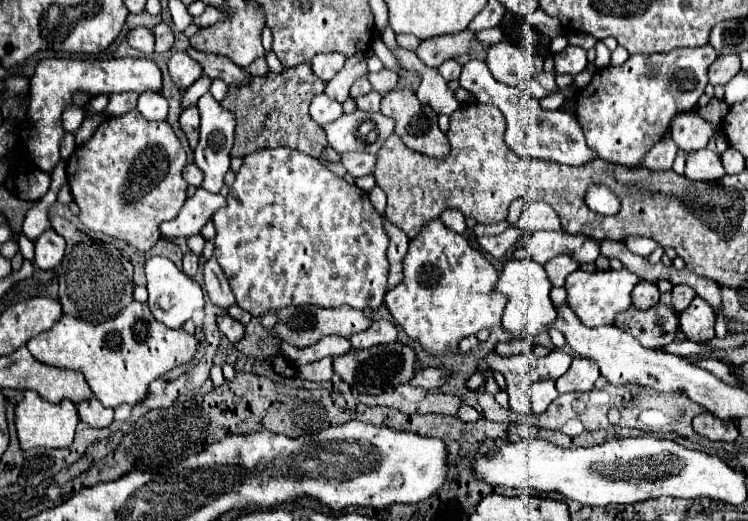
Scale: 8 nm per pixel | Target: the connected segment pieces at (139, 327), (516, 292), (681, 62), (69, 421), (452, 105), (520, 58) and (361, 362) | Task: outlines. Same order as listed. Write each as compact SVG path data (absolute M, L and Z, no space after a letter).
M131 303L123 313L115 315L105 323L87 323L69 315L63 315L59 325L33 337L27 343L31 355L53 367L83 371L93 395L105 407L139 405L149 395L153 381L175 369L177 365L189 363L197 353L197 339L183 329L167 329L161 321L151 315L147 303Z
M531 257L521 259L521 261L509 259L505 263L505 267L495 283L495 293L507 297L501 325L503 325L503 331L511 339L535 341L541 331L547 331L551 327L551 323L557 319L557 309L553 307L553 303L549 299L549 291L551 291L551 283L549 283L549 277L541 263L533 261Z
M711 45L675 49L661 55L635 55L621 67L605 67L577 95L577 121L585 131L589 149L609 163L637 167L651 147L661 141L673 117L697 107L707 87L707 69L717 59Z
M25 391L25 399L17 403L15 407L15 425L17 425L17 437L21 443L21 449L35 449L35 447L45 447L45 449L67 449L73 445L75 439L75 429L79 423L79 413L75 403L69 399L53 405L45 401L37 391Z
M397 49L395 51L399 55L399 59L403 63L407 63L407 69L411 71L419 71L423 75L423 81L417 89L417 99L431 107L435 113L443 113L443 115L451 115L459 109L459 103L453 95L453 91L449 89L447 81L439 75L439 71L435 69L427 69L423 65L423 61L419 61L419 57L415 57L415 53L411 51L405 51L405 49Z
M505 41L489 47L485 63L489 65L493 77L505 85L519 85L535 75L533 55Z
M389 343L389 345L375 345L371 349L351 349L345 355L333 359L333 371L349 383L357 393L381 395L383 391L409 383L415 371L415 351L403 343Z

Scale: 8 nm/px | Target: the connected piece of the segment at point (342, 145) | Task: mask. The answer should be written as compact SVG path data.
M355 111L351 115L339 117L325 127L329 145L337 153L359 151L359 153L377 153L385 139L393 133L395 121L387 119L383 113L363 113Z

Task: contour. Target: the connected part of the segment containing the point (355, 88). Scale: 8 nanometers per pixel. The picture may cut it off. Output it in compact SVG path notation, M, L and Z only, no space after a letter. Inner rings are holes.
M361 77L357 79L353 85L351 85L351 97L361 97L361 95L367 95L371 93L371 83L367 81L367 77Z

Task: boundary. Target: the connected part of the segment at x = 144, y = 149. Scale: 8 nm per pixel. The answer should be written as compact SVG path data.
M139 111L107 117L93 137L67 161L67 181L73 201L81 209L81 223L123 239L139 251L159 241L159 223L175 219L187 201L187 183L181 177L185 149L167 121L149 121Z

